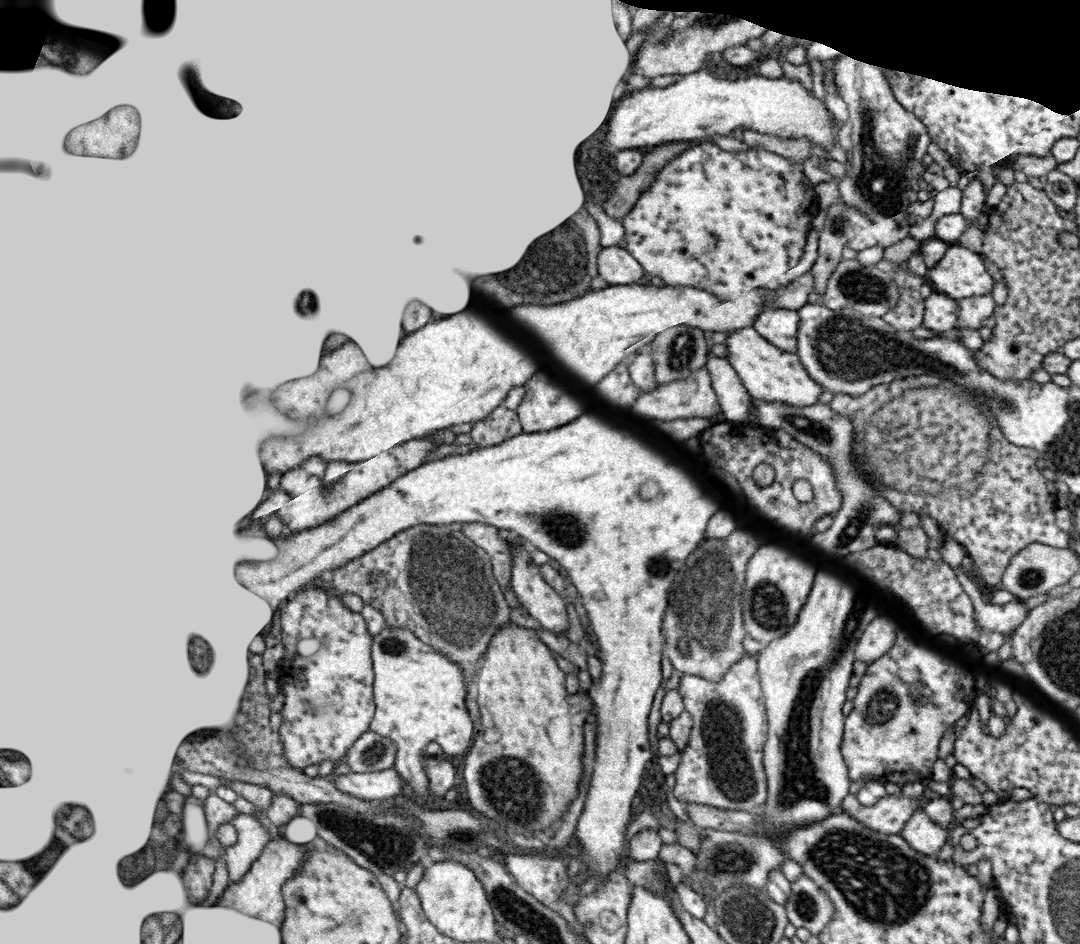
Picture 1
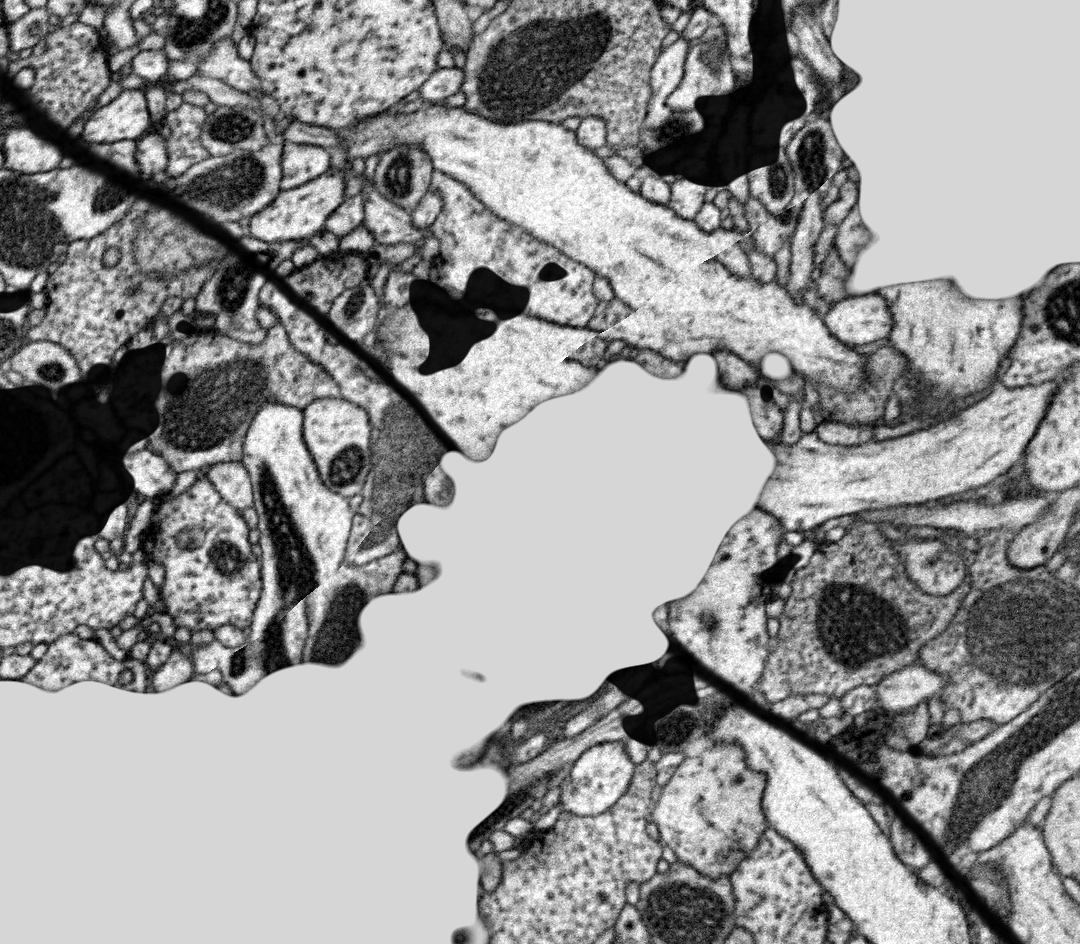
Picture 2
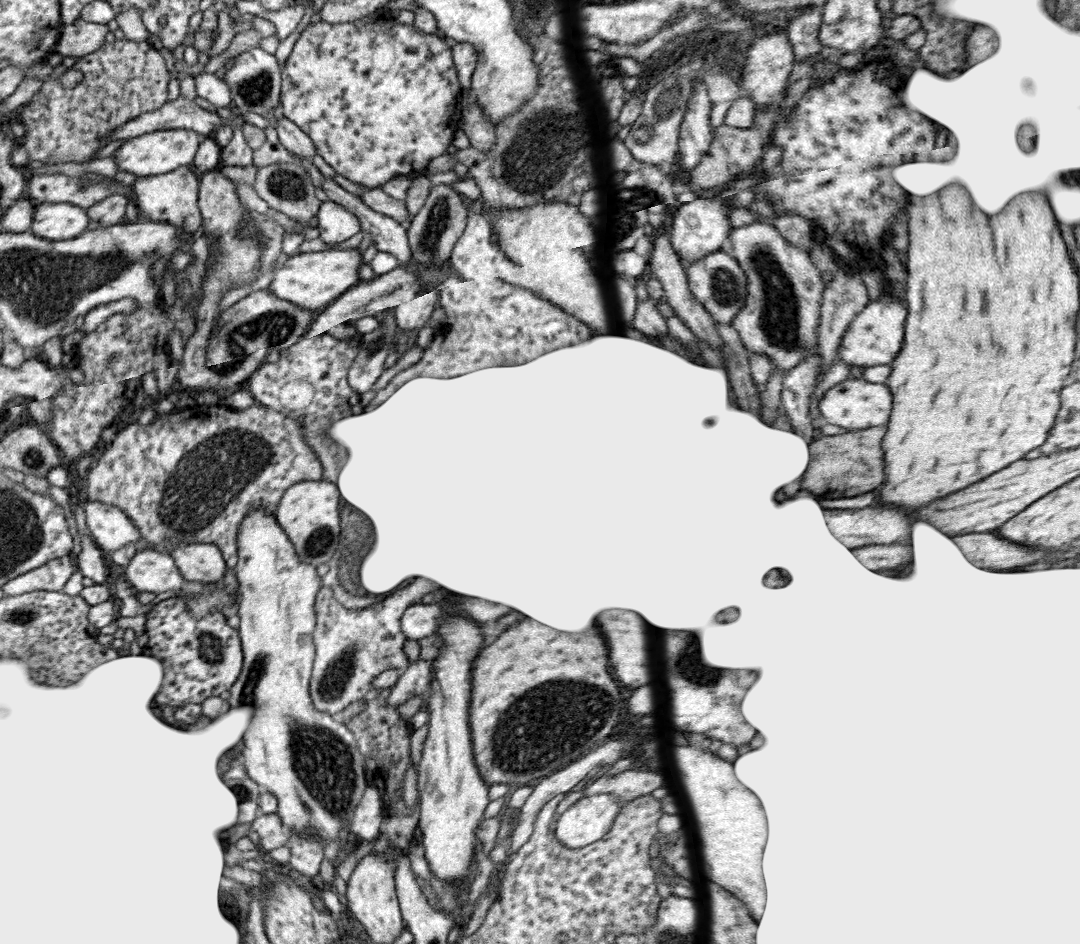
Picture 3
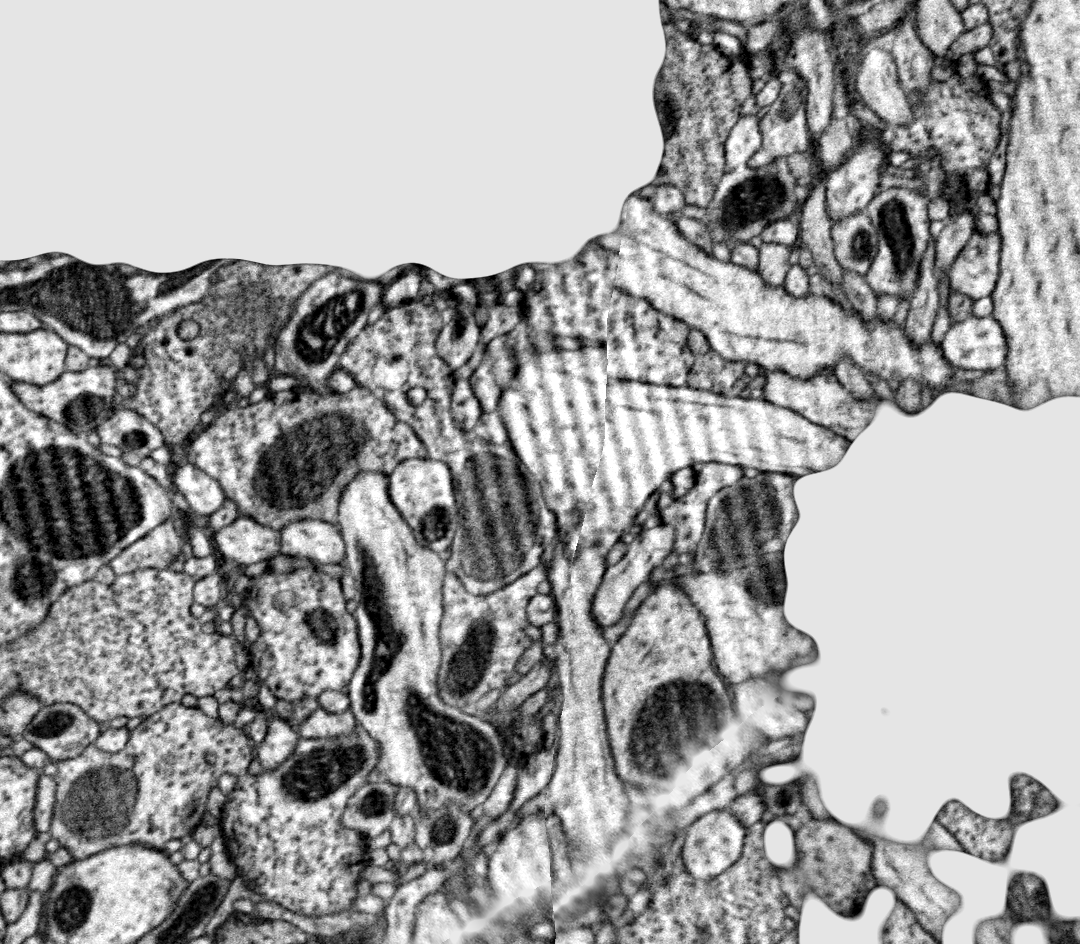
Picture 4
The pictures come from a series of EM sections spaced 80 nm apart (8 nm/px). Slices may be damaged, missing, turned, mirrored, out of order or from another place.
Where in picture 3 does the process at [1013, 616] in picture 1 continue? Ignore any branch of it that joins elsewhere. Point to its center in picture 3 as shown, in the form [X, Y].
[110, 529]

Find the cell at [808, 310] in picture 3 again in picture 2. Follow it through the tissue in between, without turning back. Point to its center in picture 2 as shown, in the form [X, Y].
[814, 152]

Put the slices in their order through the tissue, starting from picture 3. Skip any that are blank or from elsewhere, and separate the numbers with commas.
3, 4, 2, 1

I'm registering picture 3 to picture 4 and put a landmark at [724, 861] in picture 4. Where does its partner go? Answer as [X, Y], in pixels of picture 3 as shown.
[595, 835]

